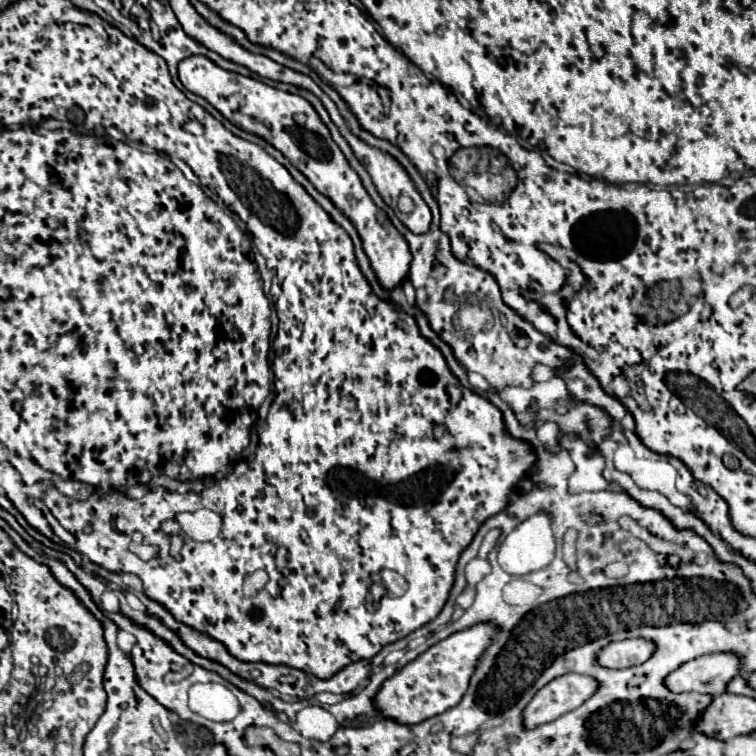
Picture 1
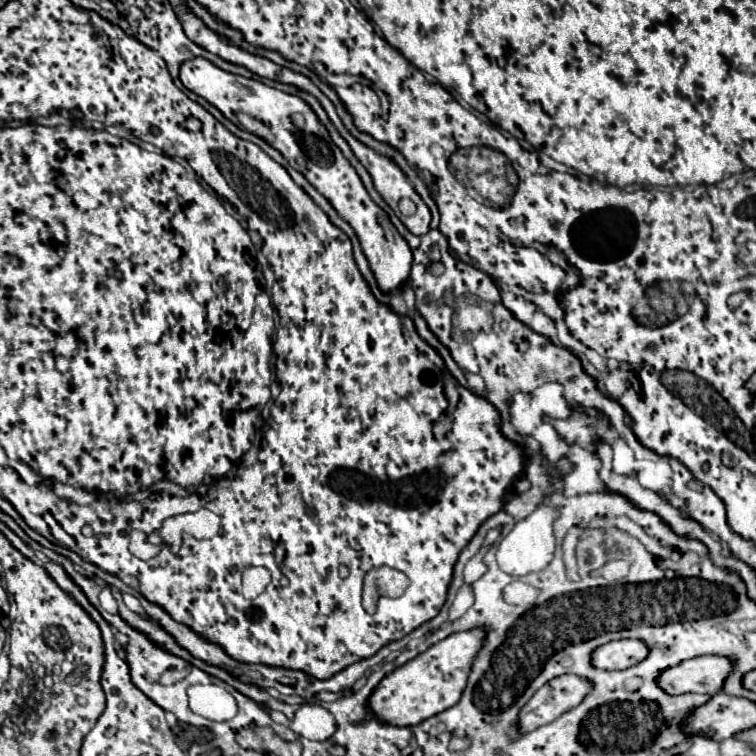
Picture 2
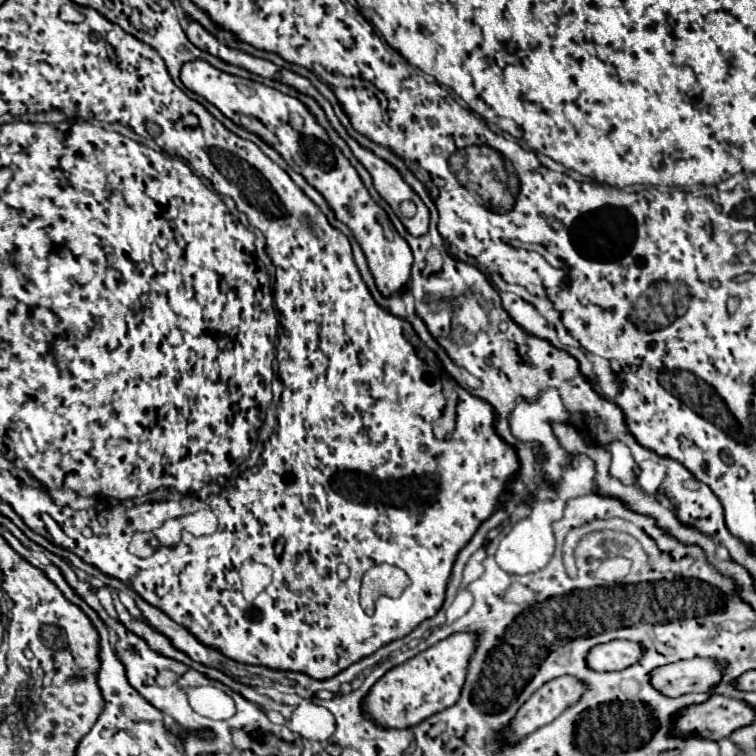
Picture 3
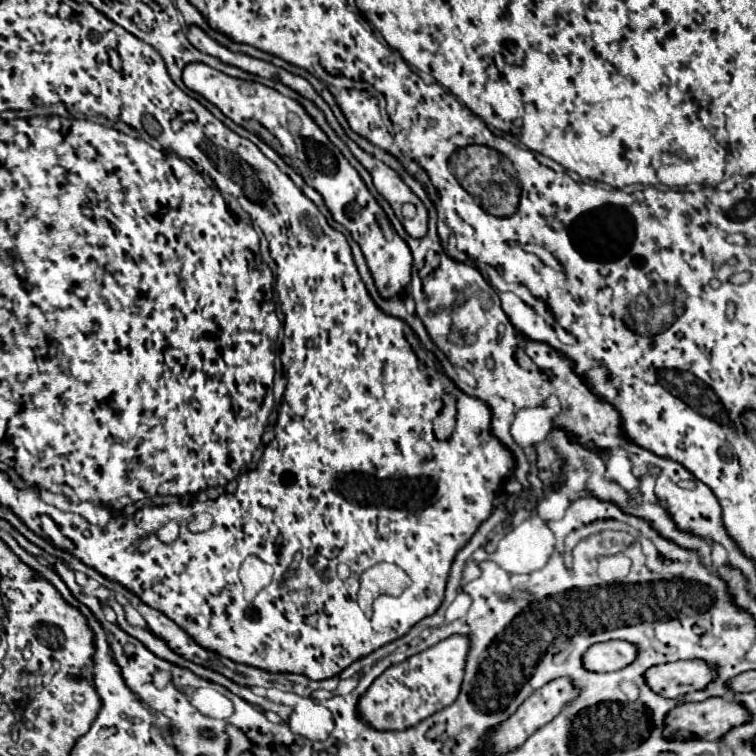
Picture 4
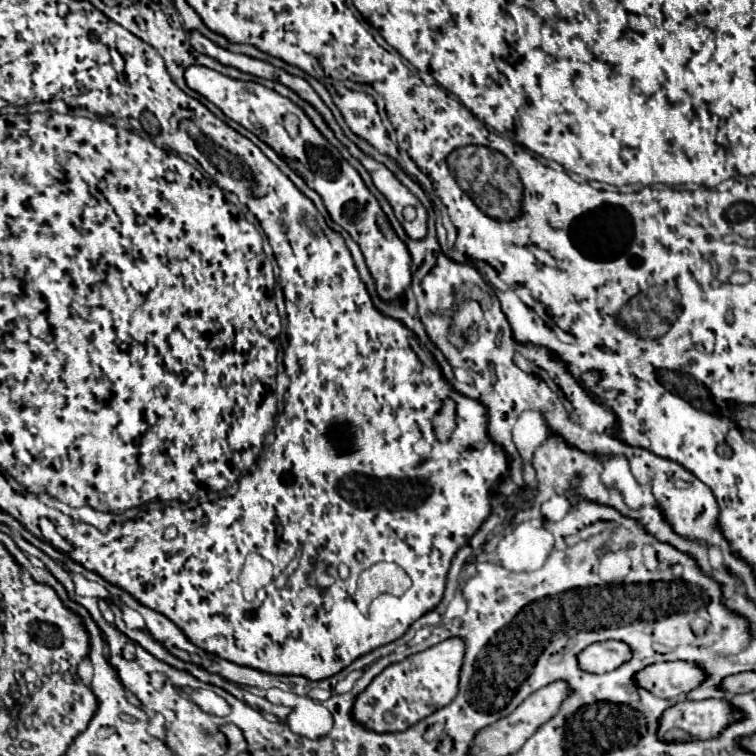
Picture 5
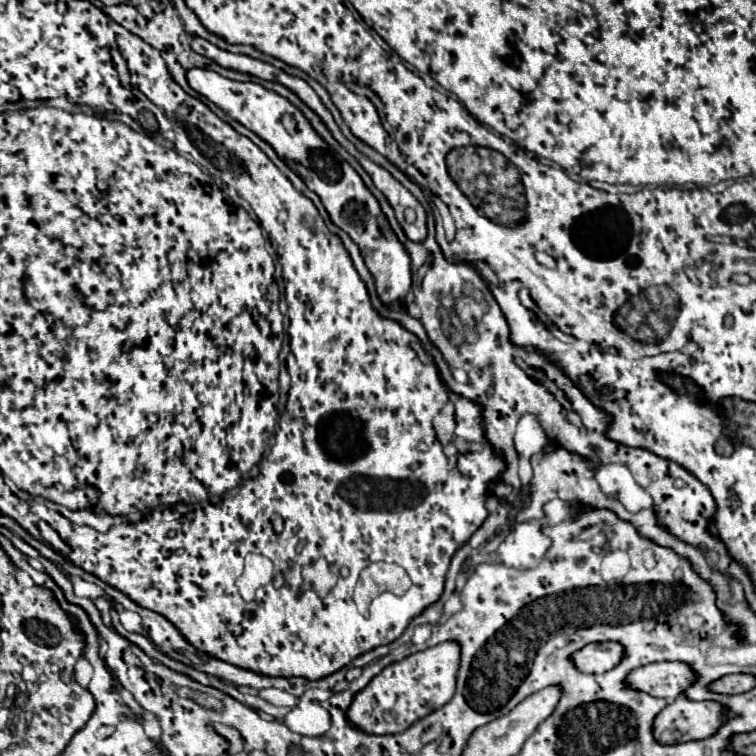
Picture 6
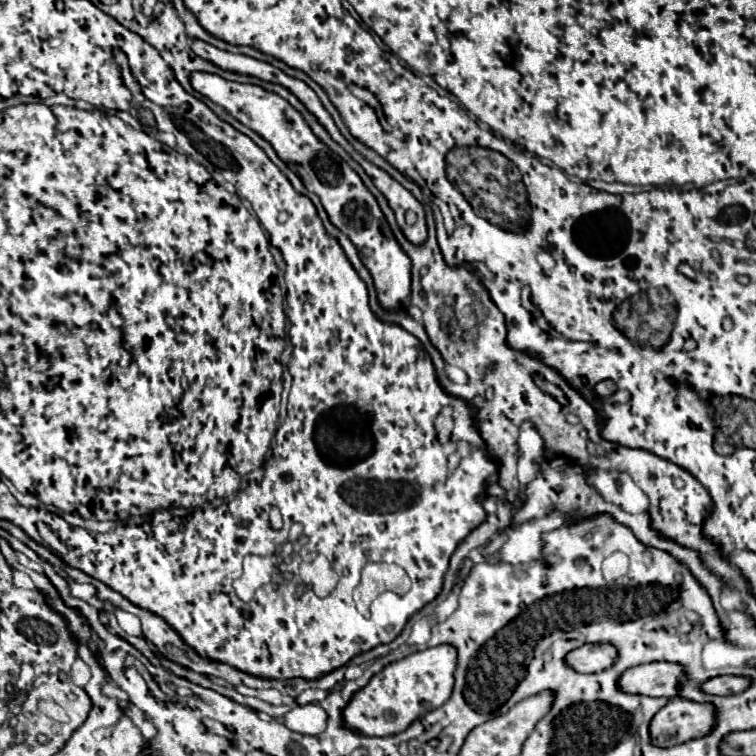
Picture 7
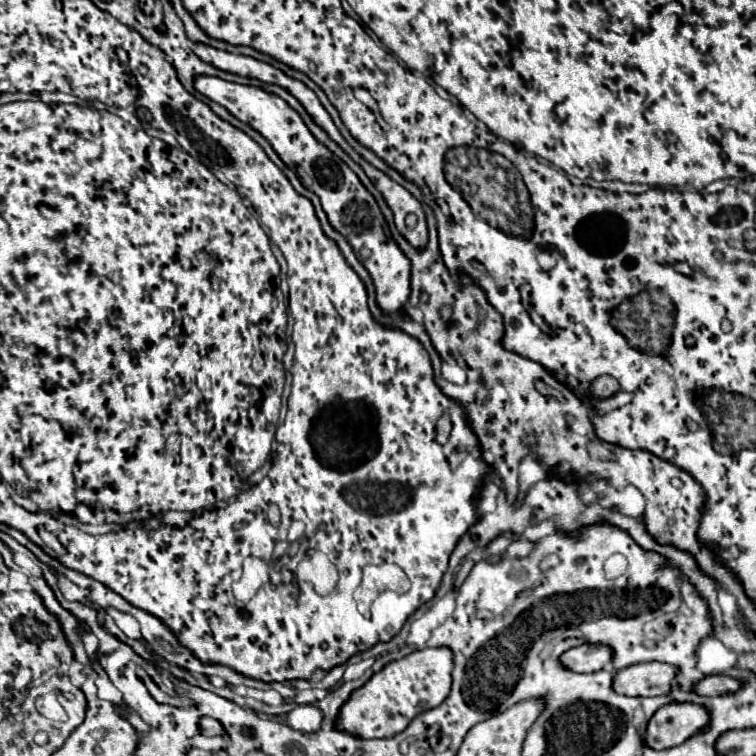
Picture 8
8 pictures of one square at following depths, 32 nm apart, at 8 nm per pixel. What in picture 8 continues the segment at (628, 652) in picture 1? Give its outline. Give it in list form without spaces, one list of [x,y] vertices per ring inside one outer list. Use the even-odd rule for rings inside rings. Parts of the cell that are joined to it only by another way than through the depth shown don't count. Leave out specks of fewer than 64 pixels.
[[[582,644],[576,646],[560,658],[562,664],[574,672],[598,672],[612,662],[612,648],[602,644]]]

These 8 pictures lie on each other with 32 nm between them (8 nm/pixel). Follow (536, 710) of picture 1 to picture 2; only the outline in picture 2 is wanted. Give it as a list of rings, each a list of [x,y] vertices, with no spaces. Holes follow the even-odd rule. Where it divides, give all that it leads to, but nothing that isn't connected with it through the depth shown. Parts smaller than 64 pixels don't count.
[[[564,674],[544,684],[520,712],[520,732],[550,724],[564,712],[576,708],[590,692],[592,682],[576,674]]]

